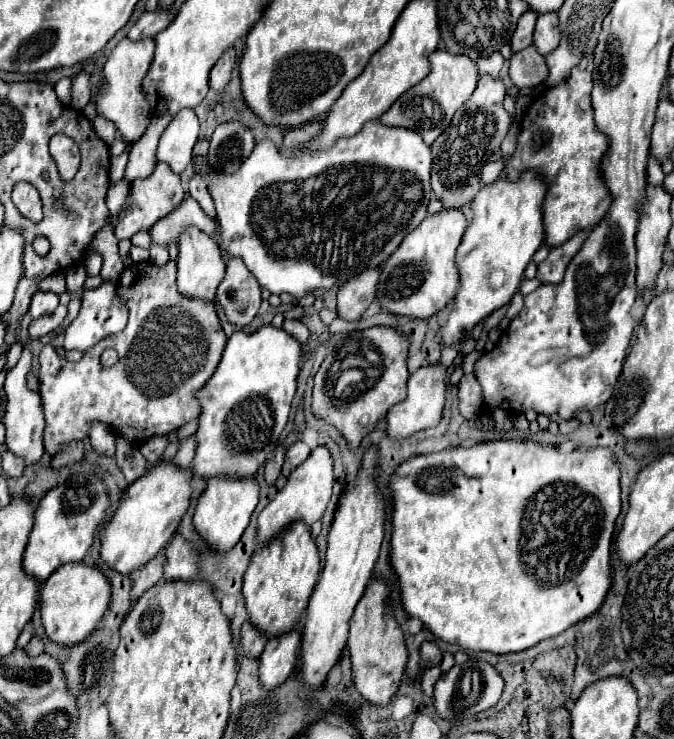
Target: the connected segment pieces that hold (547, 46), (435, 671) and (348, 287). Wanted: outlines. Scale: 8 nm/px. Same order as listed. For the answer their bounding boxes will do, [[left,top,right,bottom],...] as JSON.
[[533,12,559,54],[421,666,441,696],[337,270,379,322]]

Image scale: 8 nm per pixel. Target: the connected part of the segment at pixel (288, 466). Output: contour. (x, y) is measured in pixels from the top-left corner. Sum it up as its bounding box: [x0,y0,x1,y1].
[277,442,311,490]

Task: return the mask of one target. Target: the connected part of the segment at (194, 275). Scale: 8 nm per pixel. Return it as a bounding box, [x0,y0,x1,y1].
[177,228,225,302]

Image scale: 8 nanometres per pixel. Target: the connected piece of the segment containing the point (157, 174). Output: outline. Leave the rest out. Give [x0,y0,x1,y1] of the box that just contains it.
[115,162,185,240]

